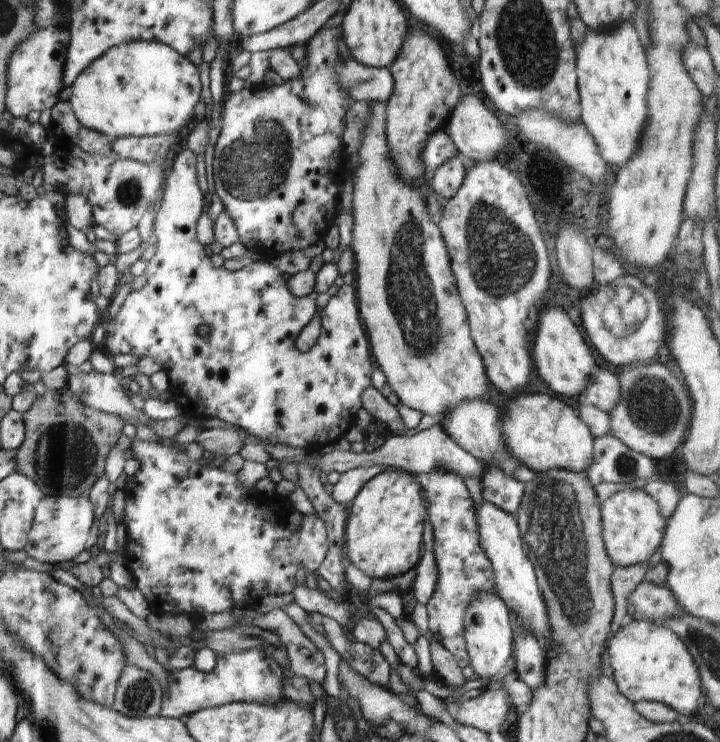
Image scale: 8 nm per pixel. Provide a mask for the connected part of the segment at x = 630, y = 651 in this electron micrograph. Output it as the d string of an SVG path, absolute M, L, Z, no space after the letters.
M634 619L626 626L620 627L608 640L607 655L618 690L631 703L658 701L668 705L682 716L692 716L692 713L696 711L698 699L702 695L698 667L680 637L668 627L652 621L637 621Z

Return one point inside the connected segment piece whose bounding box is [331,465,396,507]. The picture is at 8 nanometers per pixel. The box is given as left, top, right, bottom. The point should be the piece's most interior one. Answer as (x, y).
(350, 482)

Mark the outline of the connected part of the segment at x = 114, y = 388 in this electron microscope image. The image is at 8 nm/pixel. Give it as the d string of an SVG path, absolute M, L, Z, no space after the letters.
M68 373L66 388L83 405L105 413L115 414L127 423L147 425L149 416L134 407L114 375L99 373Z

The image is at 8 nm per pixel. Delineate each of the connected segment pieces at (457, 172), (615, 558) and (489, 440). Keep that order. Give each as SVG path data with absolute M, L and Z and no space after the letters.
M454 155L436 169L430 186L436 196L447 201L459 191L465 174L462 156Z
M625 487L601 503L602 532L605 549L615 567L648 562L661 545L667 521L662 518L656 500L644 489Z
M486 398L463 400L449 408L446 416L439 419L446 434L466 452L484 463L496 462L505 475L513 476L515 468L522 465L507 451L501 431L501 416L497 408Z

